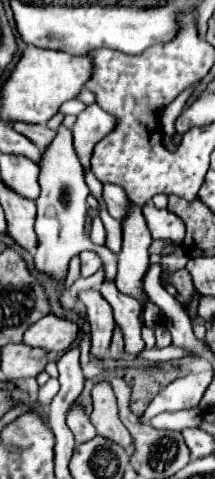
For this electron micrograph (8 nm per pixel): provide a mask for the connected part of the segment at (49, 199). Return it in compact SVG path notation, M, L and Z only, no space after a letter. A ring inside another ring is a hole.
M59 127L53 143L47 147L43 155L45 159L41 161L41 179L39 179L41 195L37 199L37 223L35 223L39 237L39 247L35 251L35 269L51 277L53 281L63 281L67 277L71 257L85 251L85 247L89 247L87 241L91 241L83 231L89 189L85 185L83 167L73 149L71 129Z

